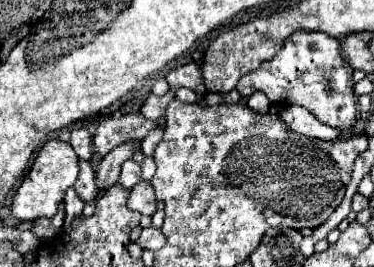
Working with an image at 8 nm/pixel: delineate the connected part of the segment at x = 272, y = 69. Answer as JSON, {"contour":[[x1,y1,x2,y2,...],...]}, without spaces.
{"contour":[[296,31,284,41,274,59,264,61,256,71,240,77,236,89,242,97,262,91,272,103,306,107,316,119,338,131,348,131,358,115,352,71,340,61,340,41,320,31]]}

